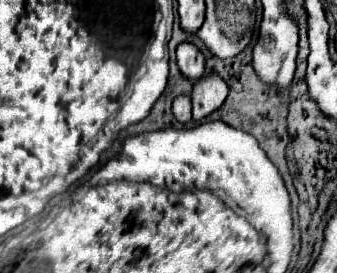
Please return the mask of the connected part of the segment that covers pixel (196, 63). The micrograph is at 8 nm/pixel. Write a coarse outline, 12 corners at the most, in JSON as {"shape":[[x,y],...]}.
{"shape":[[192,42],[176,48],[178,68],[198,80],[204,74],[204,54]]}

